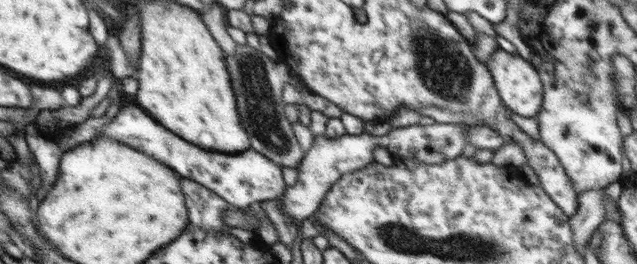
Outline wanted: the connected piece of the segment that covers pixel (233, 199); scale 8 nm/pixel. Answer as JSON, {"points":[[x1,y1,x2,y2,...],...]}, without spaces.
{"points":[[140,106,138,108,121,107,117,115,100,129,98,135,113,138,118,142,126,142,128,146,142,150,144,154,166,164,180,176,213,190,234,208,243,209,256,203,261,204,264,200,272,200,285,193,288,186,282,177,282,167,270,160,265,152,257,151,252,147,236,154,202,150,178,138,177,134,156,122,142,110]]}

